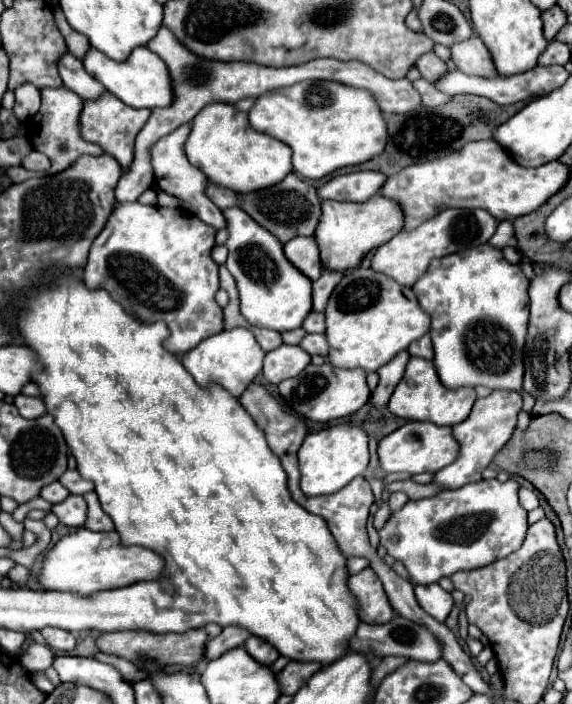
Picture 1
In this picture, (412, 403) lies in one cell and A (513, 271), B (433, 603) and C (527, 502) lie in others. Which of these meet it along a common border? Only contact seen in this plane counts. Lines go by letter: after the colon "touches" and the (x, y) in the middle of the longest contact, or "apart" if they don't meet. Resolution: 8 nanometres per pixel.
A: touches (444, 384)
B: apart
C: apart

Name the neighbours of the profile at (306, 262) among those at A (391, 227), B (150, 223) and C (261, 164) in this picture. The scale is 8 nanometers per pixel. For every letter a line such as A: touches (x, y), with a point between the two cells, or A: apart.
A: touches (318, 251)
B: apart
C: apart

